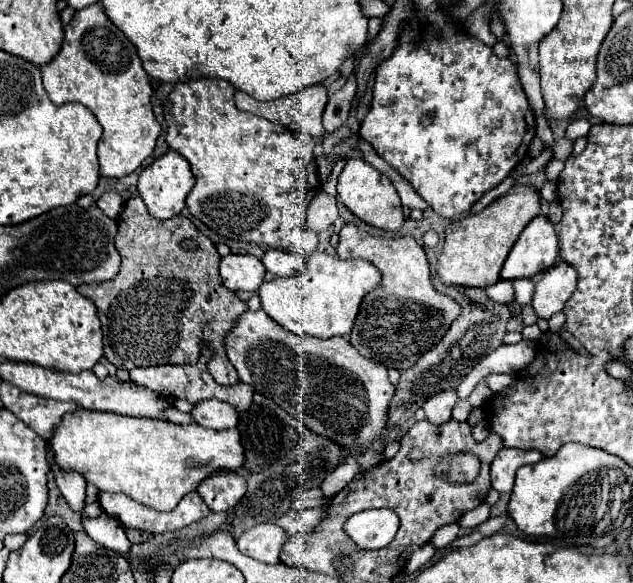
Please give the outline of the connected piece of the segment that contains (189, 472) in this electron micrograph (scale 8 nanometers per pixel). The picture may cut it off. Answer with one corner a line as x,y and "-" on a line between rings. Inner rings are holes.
77,409
63,417
55,435
51,437
51,449
55,451
55,459
63,469
73,469
85,475
87,483
97,485
101,491
125,493
137,503
151,507
155,511
171,511
177,507
183,495
195,491
203,479
217,471
241,471
245,463
245,451
241,445
241,435
237,429
207,429
197,423
177,425
161,419
145,419
145,417
125,417
119,413
105,411
89,411

